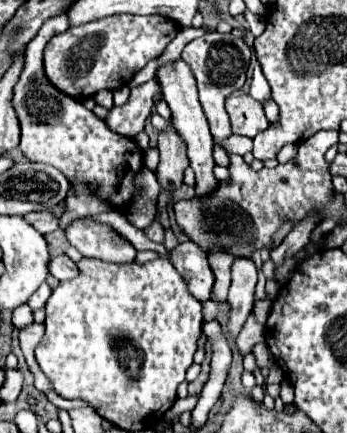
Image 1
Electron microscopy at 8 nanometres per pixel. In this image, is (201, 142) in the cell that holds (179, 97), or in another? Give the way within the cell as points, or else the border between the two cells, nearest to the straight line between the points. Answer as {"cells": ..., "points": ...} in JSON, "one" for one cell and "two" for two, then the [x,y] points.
{"cells":"one","points":[[203,139]]}

